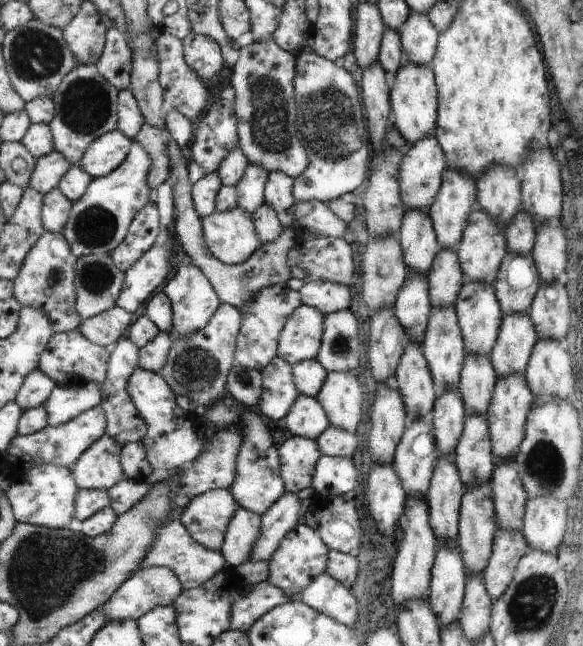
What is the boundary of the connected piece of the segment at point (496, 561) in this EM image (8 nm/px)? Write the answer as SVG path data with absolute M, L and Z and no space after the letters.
M498 530L495 536L495 546L492 549L491 560L482 574L484 588L492 601L507 592L516 564L530 550L524 540L523 533L514 530Z

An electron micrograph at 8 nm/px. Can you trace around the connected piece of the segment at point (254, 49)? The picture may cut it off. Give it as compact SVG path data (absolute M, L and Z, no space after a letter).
M275 40L253 42L238 48L239 58L231 68L231 82L235 90L235 111L238 118L238 145L250 163L268 172L282 172L296 178L308 166L308 156L302 148L296 130L295 58L282 50Z

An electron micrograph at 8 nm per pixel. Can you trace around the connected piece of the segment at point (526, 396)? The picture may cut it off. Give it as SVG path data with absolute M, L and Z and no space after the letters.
M525 374L502 376L496 381L494 396L491 405L488 406L486 419L490 427L494 457L498 460L516 456L516 450L520 448L520 444L526 436L526 418L528 418L528 412L530 412L534 400L535 395L532 394L532 389L528 386Z

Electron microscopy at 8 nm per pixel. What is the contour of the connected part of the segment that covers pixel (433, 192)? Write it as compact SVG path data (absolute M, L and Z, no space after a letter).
M426 136L414 146L410 146L406 158L400 162L400 194L403 197L403 205L408 210L426 210L429 212L434 198L438 196L438 190L446 176L447 162L440 143L435 136Z

